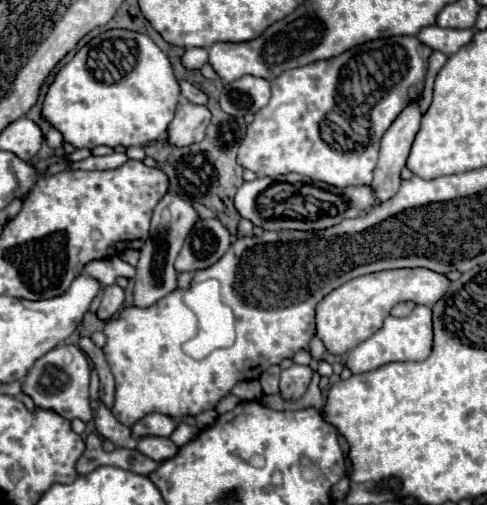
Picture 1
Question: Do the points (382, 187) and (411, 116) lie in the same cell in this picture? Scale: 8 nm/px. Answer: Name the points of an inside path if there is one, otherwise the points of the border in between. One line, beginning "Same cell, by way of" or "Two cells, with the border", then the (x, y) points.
Same cell, by way of (404, 134)

